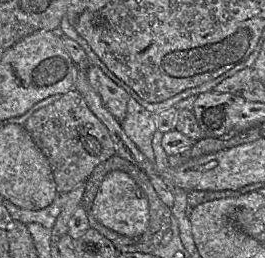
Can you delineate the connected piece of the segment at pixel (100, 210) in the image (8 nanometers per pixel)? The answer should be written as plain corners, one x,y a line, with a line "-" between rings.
120,170
111,171
104,177
92,202
91,214
105,227
128,237
142,235
150,217
145,193
129,174

